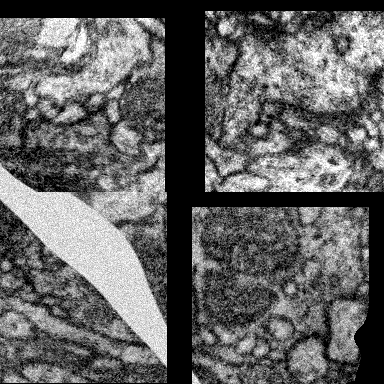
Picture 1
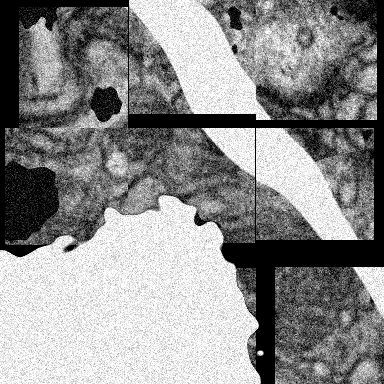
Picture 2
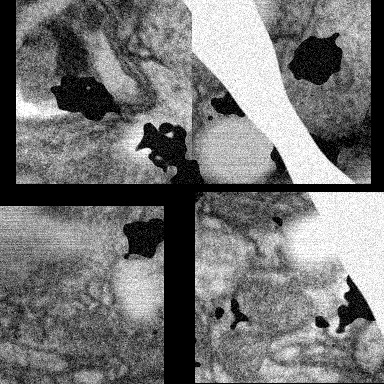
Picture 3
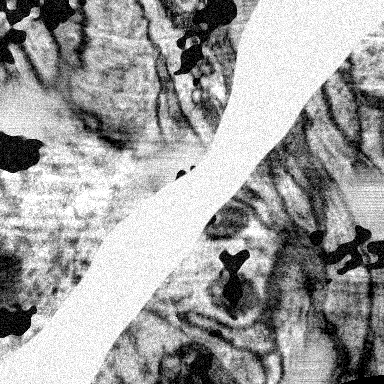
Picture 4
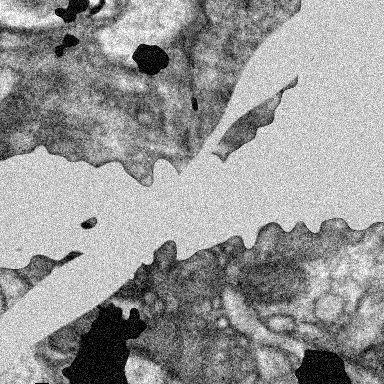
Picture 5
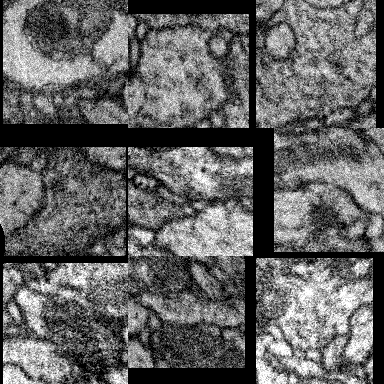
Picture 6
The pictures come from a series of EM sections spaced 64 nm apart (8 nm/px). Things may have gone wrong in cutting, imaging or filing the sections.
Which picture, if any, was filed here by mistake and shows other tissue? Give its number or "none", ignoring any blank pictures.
4

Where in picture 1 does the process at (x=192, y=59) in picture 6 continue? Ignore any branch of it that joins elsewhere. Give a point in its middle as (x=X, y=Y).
(x=121, y=44)

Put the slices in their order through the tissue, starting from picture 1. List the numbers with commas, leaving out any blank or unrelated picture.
1, 2, 3, 5, 6

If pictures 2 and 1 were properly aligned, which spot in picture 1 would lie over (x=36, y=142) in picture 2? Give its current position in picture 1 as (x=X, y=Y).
(x=40, y=109)

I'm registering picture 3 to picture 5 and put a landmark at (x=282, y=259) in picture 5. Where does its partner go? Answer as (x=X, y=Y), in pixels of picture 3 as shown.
(x=267, y=327)

